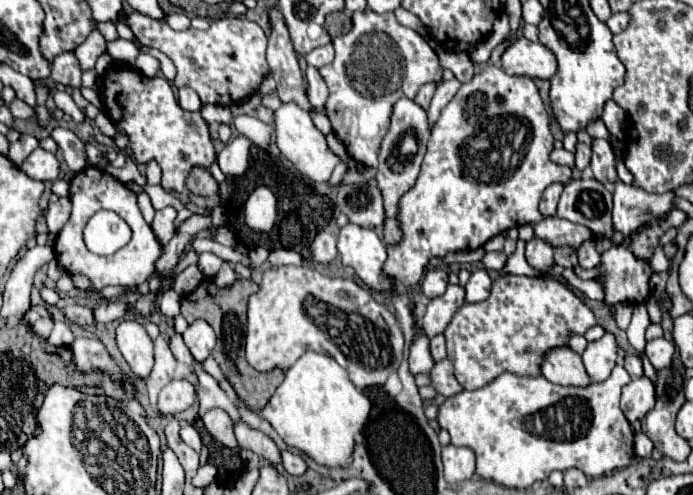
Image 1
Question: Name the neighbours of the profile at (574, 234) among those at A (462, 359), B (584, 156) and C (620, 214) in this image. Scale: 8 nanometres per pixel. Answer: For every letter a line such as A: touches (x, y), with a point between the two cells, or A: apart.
A: touches (545, 241)
B: apart
C: apart

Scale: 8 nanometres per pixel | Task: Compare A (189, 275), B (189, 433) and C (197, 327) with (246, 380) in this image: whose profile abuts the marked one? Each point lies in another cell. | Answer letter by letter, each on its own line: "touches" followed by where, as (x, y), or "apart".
A: touches (195, 289)
B: apart
C: touches (211, 328)

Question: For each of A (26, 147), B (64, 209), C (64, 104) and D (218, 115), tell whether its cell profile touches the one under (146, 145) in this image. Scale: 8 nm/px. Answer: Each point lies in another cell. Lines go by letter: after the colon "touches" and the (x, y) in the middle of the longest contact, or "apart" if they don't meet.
A: apart
B: apart
C: apart
D: touches (203, 119)

